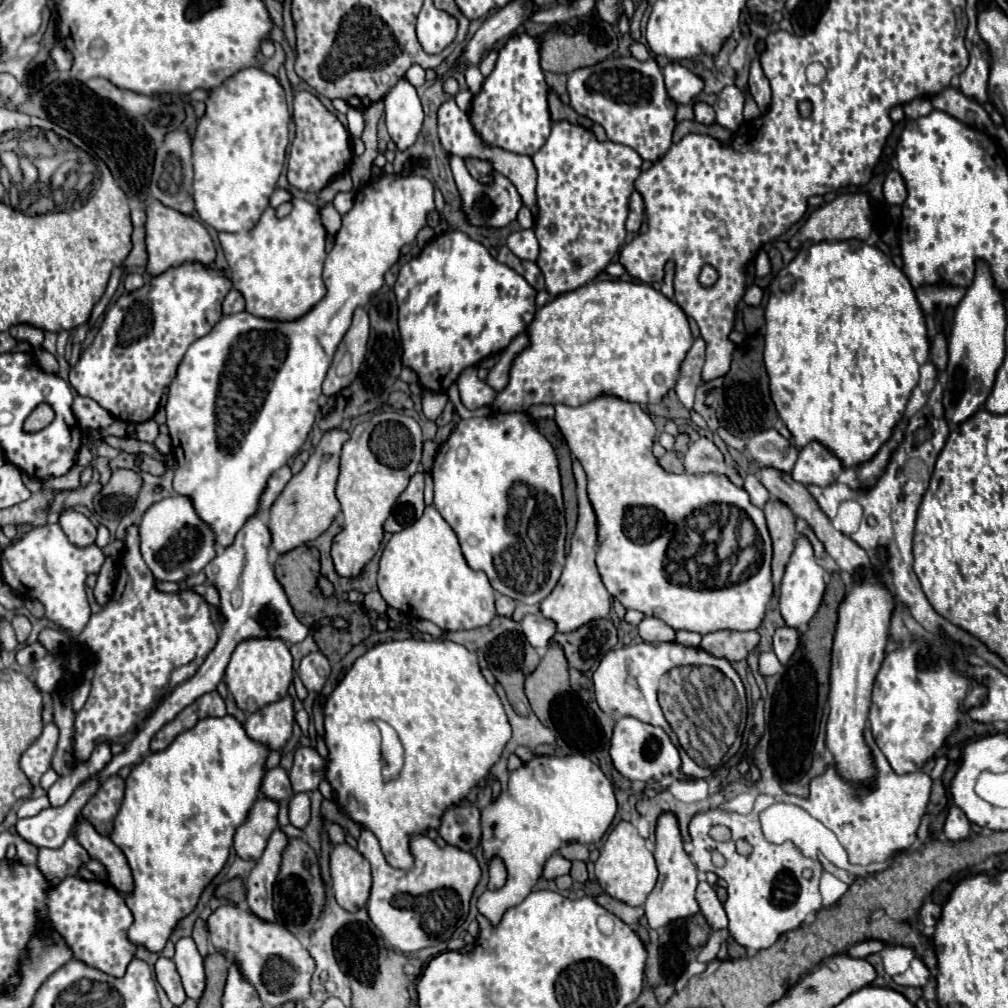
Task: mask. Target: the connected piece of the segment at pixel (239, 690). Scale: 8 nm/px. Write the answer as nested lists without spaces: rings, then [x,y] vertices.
[[[273,638],[243,640],[231,654],[223,680],[229,688],[229,692],[233,694],[237,706],[241,710],[255,712],[271,702],[281,700],[283,696],[287,696],[289,682],[293,680],[291,652],[283,640],[273,640]]]

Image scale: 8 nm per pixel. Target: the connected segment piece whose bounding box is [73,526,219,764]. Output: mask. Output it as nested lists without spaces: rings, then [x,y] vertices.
[[[131,526],[115,592],[105,608],[91,616],[77,638],[97,658],[91,694],[73,724],[73,758],[77,764],[87,762],[93,748],[101,742],[129,744],[145,718],[175,686],[197,672],[217,644],[219,632],[211,608],[199,594],[189,588],[177,594],[163,594],[153,586],[155,578],[139,554],[137,526]]]

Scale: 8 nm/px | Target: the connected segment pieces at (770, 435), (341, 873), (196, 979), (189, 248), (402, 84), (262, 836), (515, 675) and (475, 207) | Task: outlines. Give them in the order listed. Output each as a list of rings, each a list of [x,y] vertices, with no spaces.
[[[775,428],[759,432],[751,440],[747,440],[747,452],[757,464],[773,466],[783,472],[793,470],[793,464],[799,454],[799,450],[787,438],[783,438]]]
[[[335,844],[331,852],[331,882],[337,902],[355,912],[361,908],[371,890],[371,868],[365,856],[349,844]]]
[[[179,938],[175,942],[173,962],[181,976],[185,994],[193,1000],[199,1000],[205,988],[205,974],[203,974],[203,956],[199,954],[193,938]]]
[[[157,200],[147,202],[147,272],[151,276],[159,276],[161,272],[181,266],[183,262],[201,262],[207,268],[213,268],[215,264],[215,246],[201,222],[197,222],[191,216],[185,216],[173,208],[163,206]]]
[[[399,80],[383,98],[383,102],[391,140],[395,142],[397,150],[407,150],[415,144],[423,124],[423,108],[417,90],[407,80]]]
[[[261,796],[255,802],[245,824],[241,824],[235,834],[233,846],[235,846],[235,852],[239,858],[243,858],[243,860],[259,860],[261,858],[271,832],[275,828],[279,828],[277,810],[279,810],[279,804],[265,796]]]
[[[505,632],[499,638],[495,638],[489,648],[487,648],[487,662],[489,662],[489,670],[493,672],[493,676],[497,678],[497,682],[503,686],[507,700],[511,702],[513,710],[521,716],[531,714],[531,706],[527,702],[527,696],[523,694],[523,682],[529,676],[529,672],[533,672],[539,664],[539,654],[537,650],[525,640],[525,636],[521,632]]]
[[[449,156],[449,166],[453,170],[457,188],[461,192],[461,200],[463,200],[463,212],[467,214],[469,222],[475,226],[491,226],[491,228],[503,228],[507,226],[511,220],[517,218],[519,208],[523,206],[523,200],[517,192],[517,188],[511,184],[509,178],[505,178],[503,174],[493,172],[493,184],[485,186],[479,180],[475,180],[467,168],[465,168],[465,160],[459,156]]]

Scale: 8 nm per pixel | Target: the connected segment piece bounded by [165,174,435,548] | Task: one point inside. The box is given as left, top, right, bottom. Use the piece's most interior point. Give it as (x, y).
(243, 402)

